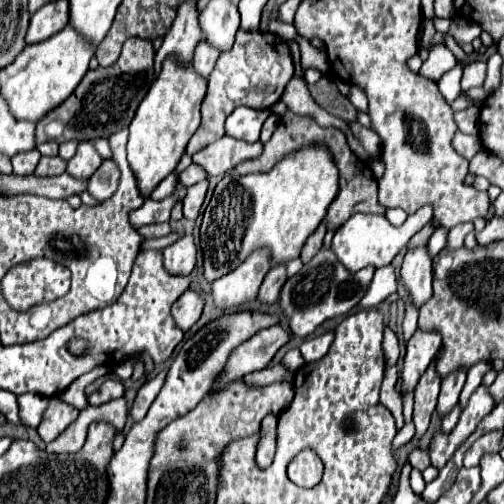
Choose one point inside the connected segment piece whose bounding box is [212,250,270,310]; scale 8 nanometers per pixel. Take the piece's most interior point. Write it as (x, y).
(240, 286)

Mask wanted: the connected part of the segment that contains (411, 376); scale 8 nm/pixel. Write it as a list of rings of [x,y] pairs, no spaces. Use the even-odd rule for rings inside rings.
[[[416,330],[416,334],[408,340],[402,366],[402,394],[408,394],[416,388],[420,376],[426,372],[432,358],[436,356],[440,342],[442,342],[440,334],[422,332],[422,330]]]

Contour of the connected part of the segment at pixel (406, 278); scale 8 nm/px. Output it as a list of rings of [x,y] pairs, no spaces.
[[[426,246],[406,252],[400,274],[408,298],[416,308],[432,298],[432,258],[428,256]]]

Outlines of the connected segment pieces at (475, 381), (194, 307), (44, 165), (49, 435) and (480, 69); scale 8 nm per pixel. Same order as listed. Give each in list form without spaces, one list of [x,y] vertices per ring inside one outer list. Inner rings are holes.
[[[476,362],[476,364],[468,370],[468,380],[466,380],[464,388],[462,388],[460,402],[458,402],[460,410],[464,410],[464,408],[468,406],[468,400],[470,400],[470,396],[472,396],[472,392],[482,384],[482,378],[484,378],[484,374],[486,374],[490,368],[492,368],[492,366],[490,366],[488,362]]]
[[[186,290],[174,304],[172,304],[172,318],[180,330],[188,330],[202,314],[202,298],[194,290]]]
[[[42,156],[34,174],[38,174],[38,176],[58,176],[62,172],[66,172],[66,160],[62,160],[60,156],[52,156],[52,158]]]
[[[56,396],[54,402],[56,402],[56,406],[52,406],[52,402],[50,402],[50,406],[46,408],[42,422],[38,426],[38,434],[42,436],[44,442],[52,442],[78,416],[78,410],[72,404],[65,403],[60,396]]]
[[[470,62],[464,66],[462,90],[470,90],[474,86],[482,86],[486,76],[486,62]]]

